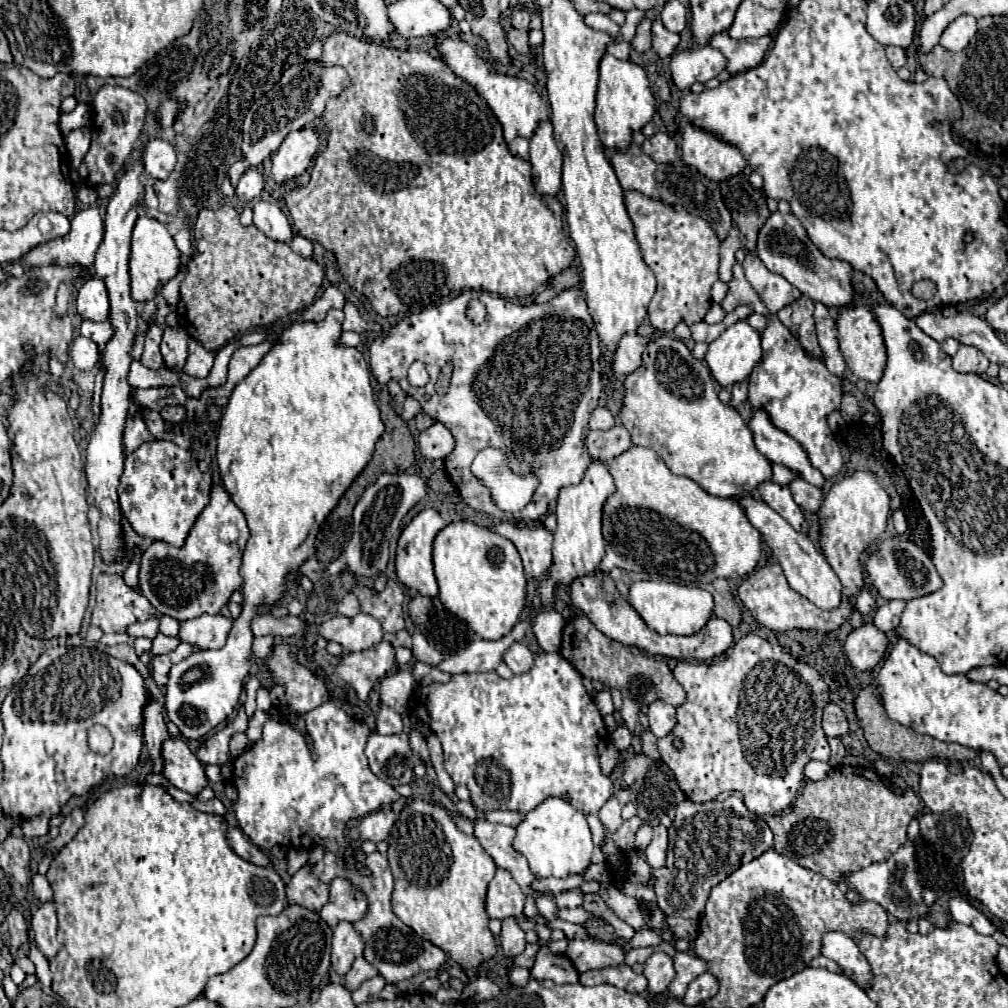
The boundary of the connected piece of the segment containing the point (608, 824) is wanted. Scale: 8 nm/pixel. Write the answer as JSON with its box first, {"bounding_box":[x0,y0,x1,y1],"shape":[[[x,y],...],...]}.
{"bounding_box":[599,797,623,831],"shape":[[[611,797],[599,811],[599,819],[605,825],[607,831],[615,831],[617,827],[621,827],[623,819],[621,819],[621,805],[617,803],[615,797]]]}

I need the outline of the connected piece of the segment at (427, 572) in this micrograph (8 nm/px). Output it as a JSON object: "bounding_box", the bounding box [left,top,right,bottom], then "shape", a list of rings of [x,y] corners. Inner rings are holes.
{"bounding_box":[395,509,447,597],"shape":[[[423,509],[419,511],[419,515],[413,517],[413,521],[403,529],[399,537],[397,559],[395,559],[397,579],[407,587],[417,589],[421,595],[429,595],[429,597],[437,595],[437,577],[433,573],[433,539],[445,525],[447,521],[435,509]]]}

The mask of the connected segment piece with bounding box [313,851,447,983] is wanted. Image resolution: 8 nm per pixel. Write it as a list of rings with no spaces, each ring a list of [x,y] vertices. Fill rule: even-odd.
[[[331,851],[325,853],[323,861],[317,863],[313,867],[315,875],[329,883],[333,877],[345,877],[351,883],[355,883],[361,891],[367,893],[369,897],[369,911],[367,915],[353,923],[355,929],[361,933],[363,941],[365,941],[365,959],[377,967],[379,975],[383,975],[387,979],[387,983],[397,983],[403,979],[409,979],[421,971],[431,971],[431,969],[441,969],[447,961],[447,955],[443,949],[439,949],[437,945],[421,939],[411,927],[407,927],[403,921],[399,921],[395,917],[395,913],[391,911],[391,893],[393,893],[393,877],[391,877],[391,869],[387,863],[387,857],[381,853],[371,853],[367,855],[357,867],[343,867],[343,861],[339,857],[335,857]],[[363,869],[369,869],[371,873],[367,875]]]

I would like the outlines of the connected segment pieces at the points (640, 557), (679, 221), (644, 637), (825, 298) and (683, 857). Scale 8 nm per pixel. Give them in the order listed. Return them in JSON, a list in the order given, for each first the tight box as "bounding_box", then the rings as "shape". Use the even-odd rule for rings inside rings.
[{"bounding_box":[601,447,761,583],"shape":[[[631,447],[623,455],[615,457],[609,465],[617,491],[607,499],[603,507],[603,537],[607,555],[601,561],[603,571],[613,567],[625,571],[655,571],[665,577],[711,583],[717,577],[739,579],[755,571],[761,559],[761,533],[749,523],[743,507],[731,499],[719,499],[705,493],[695,481],[673,475],[663,459],[647,447]]]},{"bounding_box":[625,191,721,333],"shape":[[[625,191],[625,207],[635,225],[637,243],[641,243],[641,255],[657,277],[657,293],[649,303],[653,329],[671,333],[681,321],[689,327],[703,321],[711,307],[711,287],[719,271],[721,241],[715,229],[703,217],[685,211],[679,203],[661,203],[639,191]]]},{"bounding_box":[567,569,733,661],"shape":[[[597,569],[593,575],[583,575],[573,579],[567,585],[569,597],[571,597],[571,605],[585,613],[589,617],[589,621],[601,631],[605,633],[609,639],[619,641],[623,645],[629,647],[639,647],[651,655],[661,655],[661,657],[671,657],[671,659],[685,659],[685,661],[709,661],[719,657],[721,653],[725,653],[731,643],[733,643],[733,633],[731,633],[731,625],[719,617],[711,617],[709,623],[705,625],[705,629],[701,629],[699,633],[691,635],[691,637],[681,637],[681,635],[659,635],[657,631],[649,629],[643,619],[639,617],[639,613],[629,605],[629,601],[623,601],[623,595],[617,593],[615,581],[611,579],[609,573],[603,573],[601,569]]]},{"bounding_box":[757,213,853,307],"shape":[[[771,213],[765,225],[759,231],[757,239],[757,257],[769,267],[769,271],[783,275],[791,285],[795,285],[803,295],[813,301],[821,301],[827,307],[843,307],[851,303],[853,289],[851,289],[851,265],[845,261],[825,257],[807,237],[801,221],[787,213]]]},{"bounding_box":[653,797,773,919],"shape":[[[729,797],[725,801],[709,803],[693,803],[685,799],[677,805],[677,815],[669,827],[667,863],[653,871],[657,877],[655,895],[659,909],[669,917],[699,919],[705,913],[709,891],[741,865],[741,857],[745,855],[745,863],[749,863],[771,847],[773,835],[769,825],[759,815],[749,813],[741,799]],[[705,847],[713,847],[707,851],[715,851],[709,861],[703,855]],[[697,861],[705,863],[703,875],[697,871]]]}]

